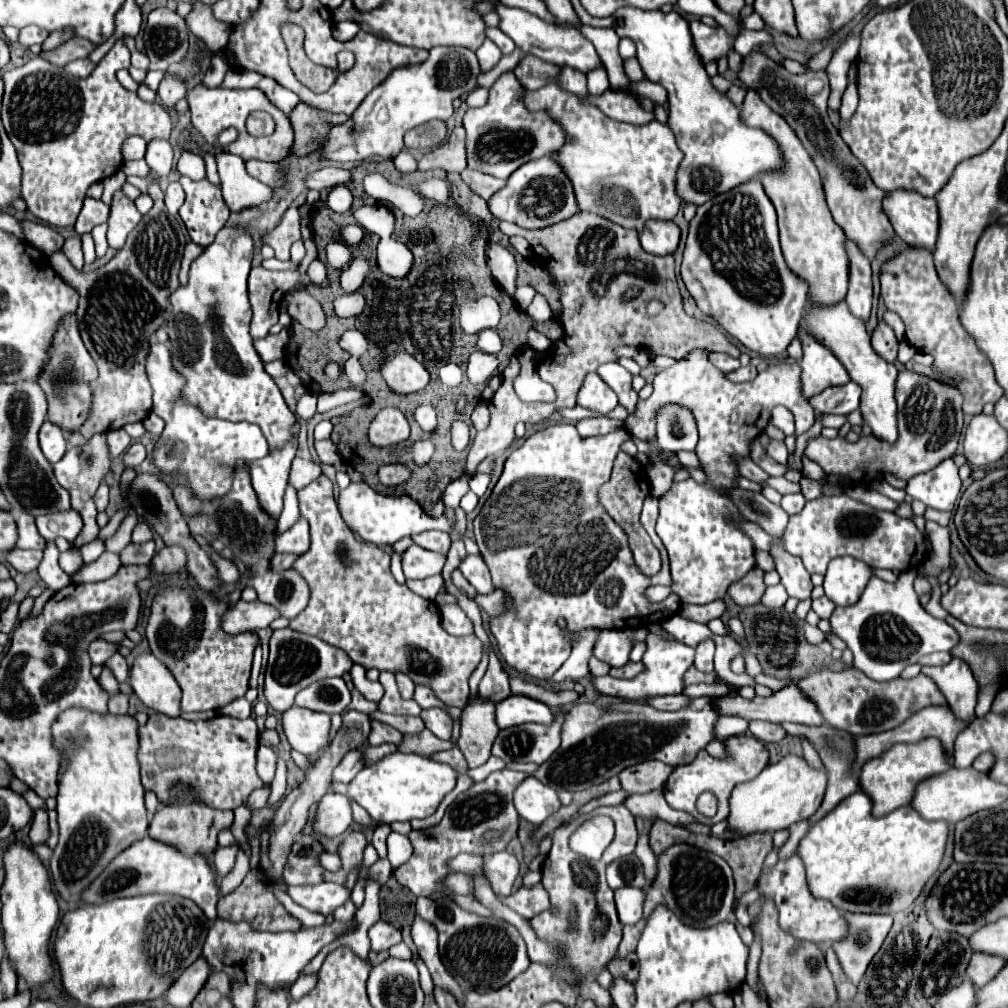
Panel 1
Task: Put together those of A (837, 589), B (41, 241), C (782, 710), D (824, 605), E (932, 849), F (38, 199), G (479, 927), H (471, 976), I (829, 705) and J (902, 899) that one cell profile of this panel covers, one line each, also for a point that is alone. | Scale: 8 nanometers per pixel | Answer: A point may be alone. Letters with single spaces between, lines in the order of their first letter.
A
B
C
D
E J
F
G H
I

